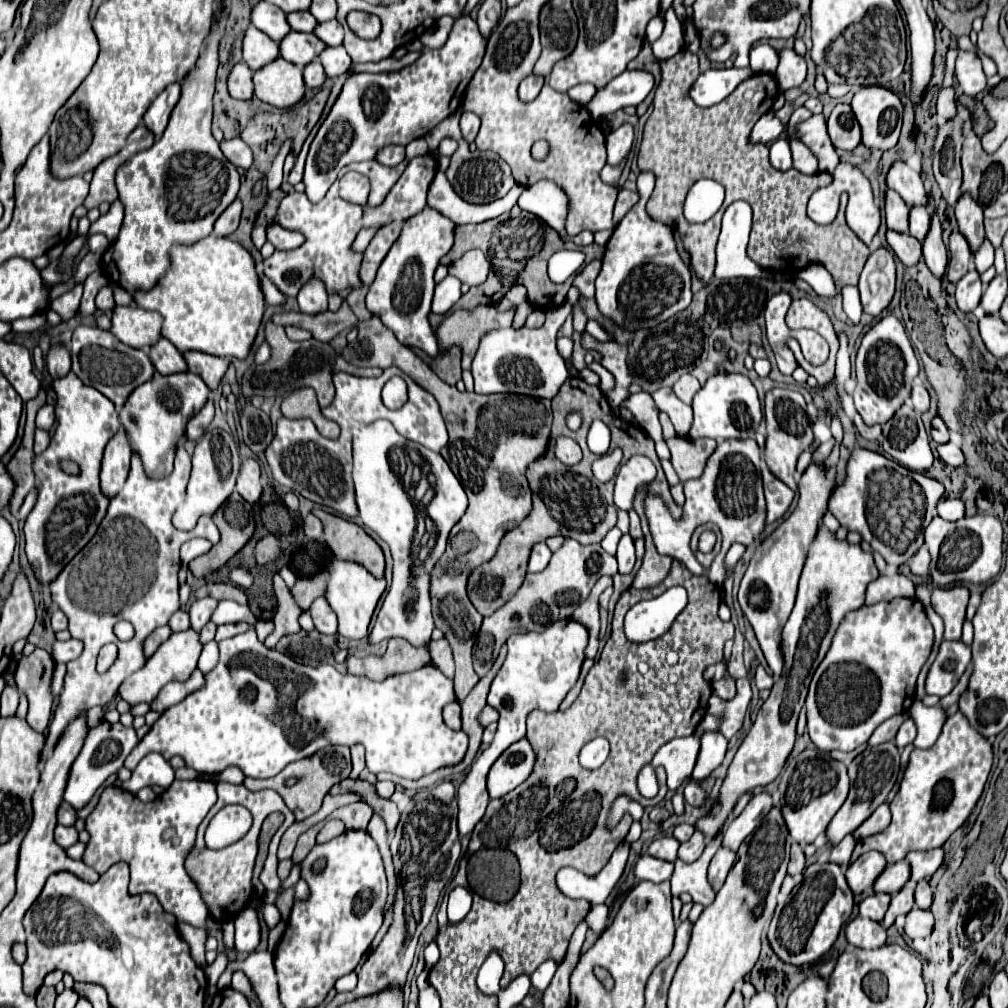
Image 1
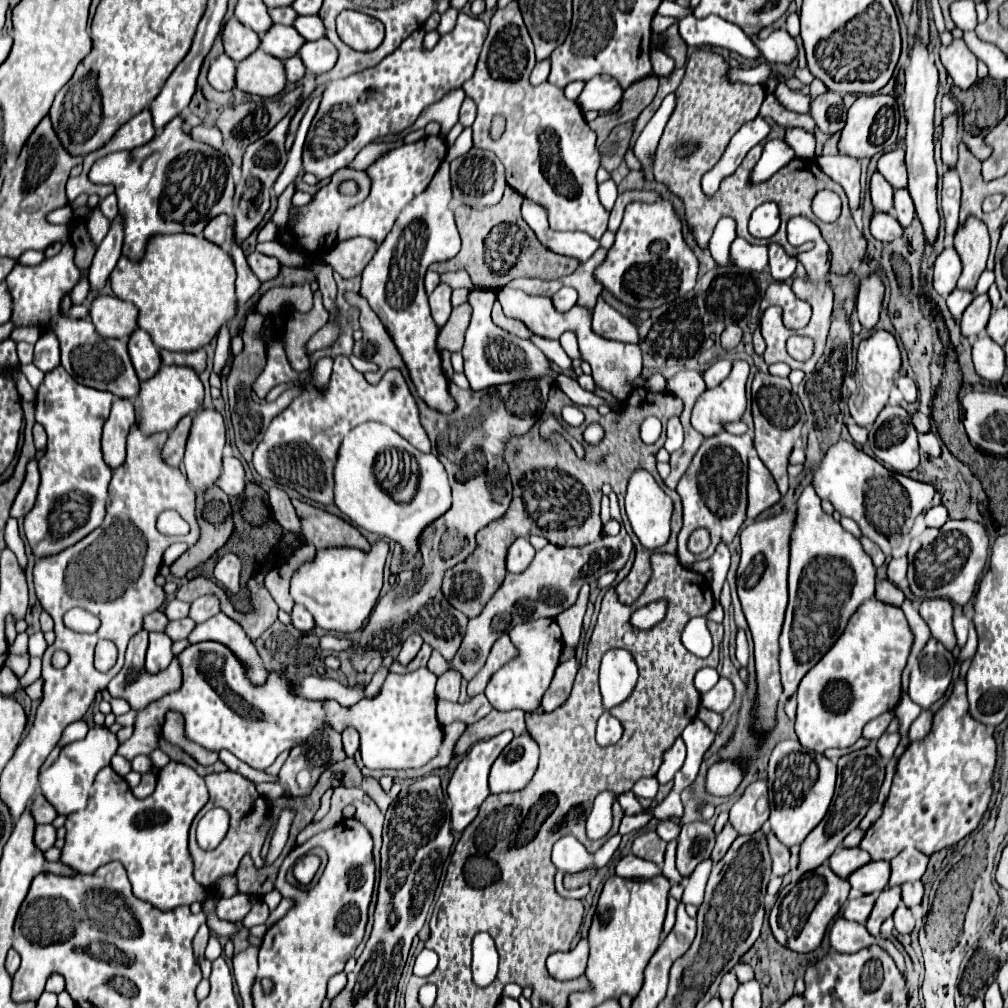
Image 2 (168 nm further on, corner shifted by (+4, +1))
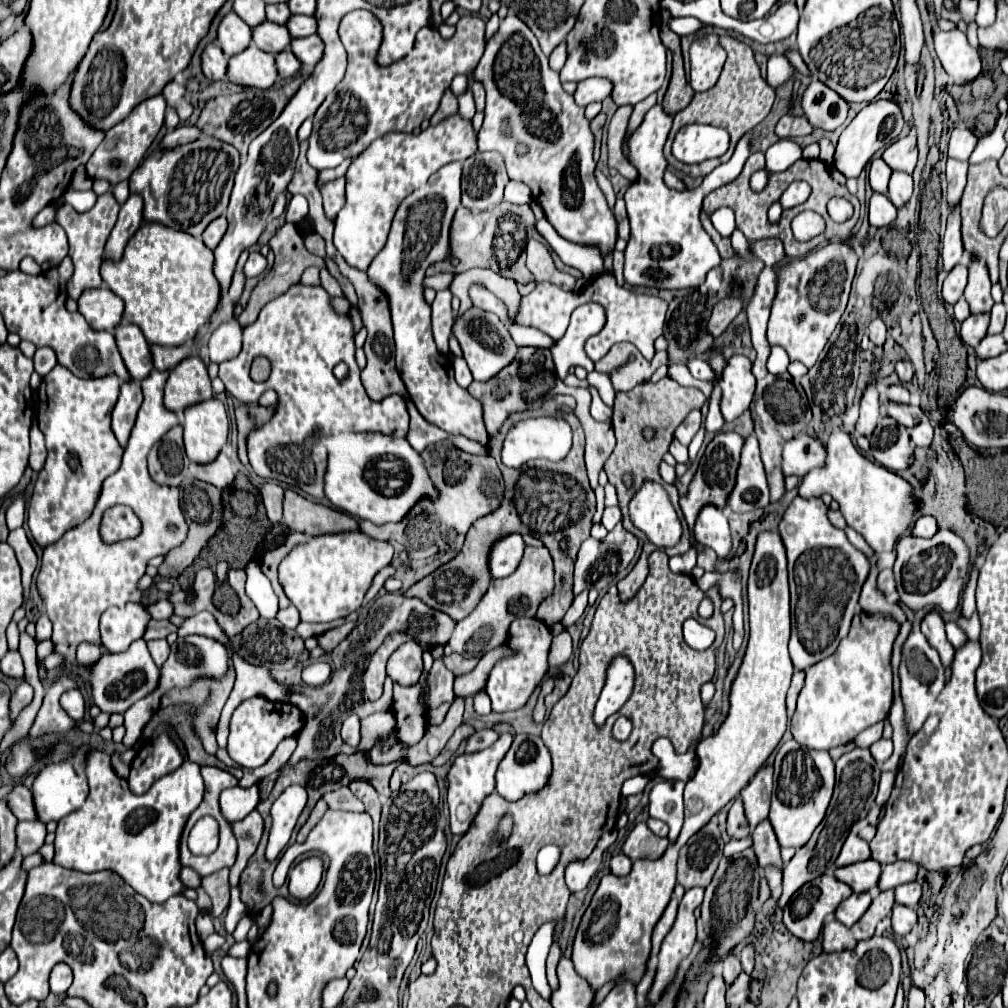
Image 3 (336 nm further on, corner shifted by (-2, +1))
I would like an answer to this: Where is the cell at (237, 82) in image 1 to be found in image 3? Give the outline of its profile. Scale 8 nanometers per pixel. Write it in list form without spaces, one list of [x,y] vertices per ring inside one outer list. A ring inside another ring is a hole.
[[[212,42],[212,44],[206,46],[206,50],[202,54],[202,70],[204,70],[204,76],[212,82],[218,82],[218,80],[226,78],[228,56],[222,52],[220,44]]]

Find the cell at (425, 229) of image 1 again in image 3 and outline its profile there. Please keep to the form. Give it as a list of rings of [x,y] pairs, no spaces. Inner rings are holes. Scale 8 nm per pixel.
[[[450,162],[442,166],[424,188],[406,196],[400,204],[386,246],[372,260],[368,268],[370,282],[380,288],[390,306],[394,342],[396,342],[396,368],[418,408],[428,420],[446,430],[448,434],[462,434],[482,444],[488,444],[488,434],[482,422],[482,406],[468,390],[460,388],[454,380],[452,364],[438,352],[430,326],[430,304],[424,300],[424,272],[436,262],[450,258],[458,264],[458,258],[450,254],[450,224],[460,206],[460,176],[462,162]]]

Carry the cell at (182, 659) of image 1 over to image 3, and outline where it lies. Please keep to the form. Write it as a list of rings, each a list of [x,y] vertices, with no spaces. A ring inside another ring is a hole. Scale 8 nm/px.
[[[148,640],[148,650],[156,666],[162,666],[170,656],[170,646],[166,640]]]

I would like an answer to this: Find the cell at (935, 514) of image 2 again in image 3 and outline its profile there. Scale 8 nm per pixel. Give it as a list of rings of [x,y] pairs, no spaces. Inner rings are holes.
[[[920,516],[912,528],[912,534],[922,536],[922,538],[930,538],[936,532],[938,532],[938,520],[934,516]]]

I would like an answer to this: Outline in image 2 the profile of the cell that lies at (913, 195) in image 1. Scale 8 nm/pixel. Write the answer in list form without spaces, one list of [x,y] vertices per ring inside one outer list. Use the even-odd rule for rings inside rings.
[[[896,148],[882,154],[878,160],[878,172],[892,184],[892,188],[906,188],[908,176],[904,164],[904,148]]]

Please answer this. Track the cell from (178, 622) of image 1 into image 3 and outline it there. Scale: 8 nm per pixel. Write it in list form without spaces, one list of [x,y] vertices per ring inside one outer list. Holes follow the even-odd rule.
[[[144,604],[108,608],[100,620],[102,644],[112,652],[124,652],[134,640],[144,636],[150,618]]]

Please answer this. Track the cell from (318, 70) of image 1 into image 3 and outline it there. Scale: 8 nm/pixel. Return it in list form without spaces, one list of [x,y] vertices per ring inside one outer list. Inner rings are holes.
[[[290,50],[280,52],[280,54],[276,56],[276,64],[278,64],[278,74],[280,74],[282,80],[294,78],[294,76],[300,72],[300,68],[302,68],[300,60],[298,60],[298,58],[294,56],[294,52],[290,52]]]

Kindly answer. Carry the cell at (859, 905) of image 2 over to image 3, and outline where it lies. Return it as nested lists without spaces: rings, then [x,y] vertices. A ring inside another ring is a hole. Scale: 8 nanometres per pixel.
[[[862,892],[862,894],[852,894],[850,898],[846,898],[838,908],[836,908],[836,920],[840,920],[846,926],[854,926],[866,912],[866,908],[872,902],[872,894],[870,892]]]

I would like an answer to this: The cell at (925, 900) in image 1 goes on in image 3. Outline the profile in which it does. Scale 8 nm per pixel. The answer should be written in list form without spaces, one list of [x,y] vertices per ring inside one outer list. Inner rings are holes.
[[[908,882],[896,888],[896,904],[918,908],[920,898],[922,898],[922,886],[918,882]]]

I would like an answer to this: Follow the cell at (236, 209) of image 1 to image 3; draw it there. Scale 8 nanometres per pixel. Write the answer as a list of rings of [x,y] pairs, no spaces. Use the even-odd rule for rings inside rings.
[[[220,216],[218,220],[212,220],[210,224],[208,224],[208,228],[204,230],[204,234],[202,234],[202,240],[204,240],[204,244],[208,246],[208,248],[216,248],[218,246],[218,242],[222,240],[222,236],[226,234],[226,228],[228,228],[228,220],[226,220],[226,216]]]

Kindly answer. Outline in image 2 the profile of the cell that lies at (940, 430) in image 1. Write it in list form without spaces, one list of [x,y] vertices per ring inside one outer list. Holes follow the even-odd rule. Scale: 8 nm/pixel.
[[[914,412],[912,414],[912,424],[918,432],[930,432],[930,418],[922,412]]]

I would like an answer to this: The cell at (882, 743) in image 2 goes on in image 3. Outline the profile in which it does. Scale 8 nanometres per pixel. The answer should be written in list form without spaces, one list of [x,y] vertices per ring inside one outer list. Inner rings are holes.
[[[878,740],[878,742],[874,742],[872,746],[870,746],[870,752],[872,752],[872,756],[878,760],[878,764],[882,764],[882,762],[886,762],[890,756],[892,756],[892,740]]]

